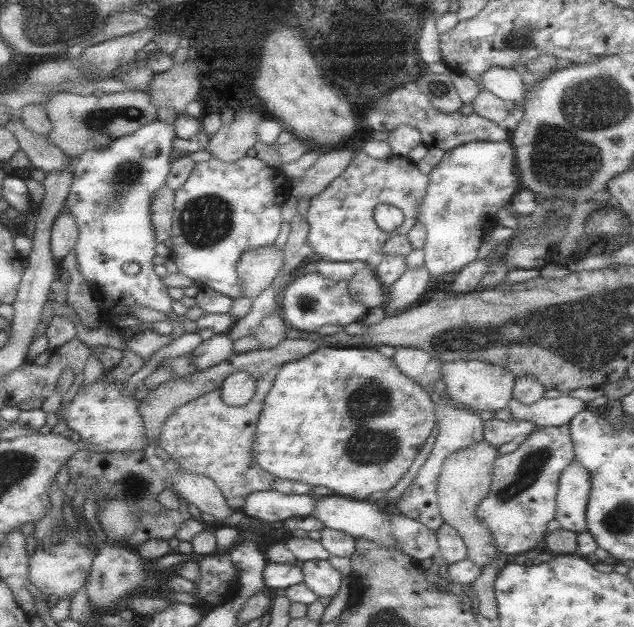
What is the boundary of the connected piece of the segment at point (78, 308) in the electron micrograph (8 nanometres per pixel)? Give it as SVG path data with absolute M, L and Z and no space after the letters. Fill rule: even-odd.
M73 249L57 264L58 269L64 269L69 277L66 285L67 301L65 301L65 305L77 315L79 323L83 327L97 329L103 322L101 316L99 316L97 304L93 302L93 294L89 291L87 282L77 272L77 261L72 252Z

